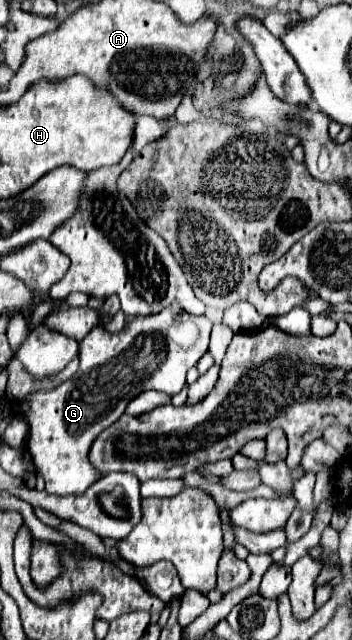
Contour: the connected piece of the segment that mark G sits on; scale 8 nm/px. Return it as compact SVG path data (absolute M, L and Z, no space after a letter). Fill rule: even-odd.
M172 303L164 311L148 317L136 317L128 319L126 327L120 333L110 333L102 325L102 319L94 309L86 307L62 307L60 309L60 333L68 333L70 337L80 341L80 367L72 375L70 381L64 385L58 385L50 391L38 391L32 393L26 403L18 407L18 413L26 415L26 421L30 423L30 435L28 435L28 451L36 463L36 471L40 471L46 479L46 491L54 495L80 495L80 491L86 491L96 479L96 471L92 469L90 461L86 459L86 445L92 445L92 441L98 437L98 433L104 427L110 427L126 409L126 405L142 391L156 389L168 395L176 395L184 383L186 383L186 371L198 363L198 359L208 349L208 337L212 329L212 321L204 315L192 315L180 307L180 303Z

